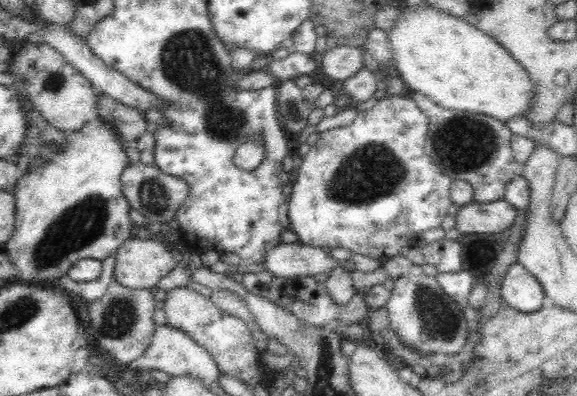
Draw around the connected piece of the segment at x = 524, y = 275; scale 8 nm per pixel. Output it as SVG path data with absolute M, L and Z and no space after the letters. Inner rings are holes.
M518 262L508 265L500 281L500 293L502 301L522 313L536 311L547 302L540 282Z

